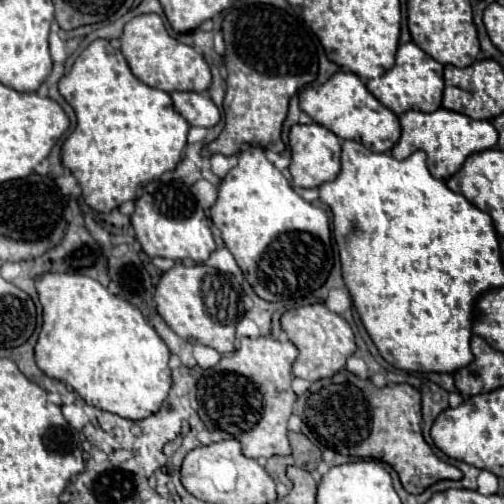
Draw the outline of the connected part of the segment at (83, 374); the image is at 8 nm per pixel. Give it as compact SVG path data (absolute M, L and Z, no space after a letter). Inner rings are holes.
M44 273L36 279L44 307L44 323L34 349L36 363L48 377L70 385L88 405L126 419L146 419L162 407L172 389L172 371L168 367L170 349L136 305L112 295L110 283L103 286L96 279L78 273Z

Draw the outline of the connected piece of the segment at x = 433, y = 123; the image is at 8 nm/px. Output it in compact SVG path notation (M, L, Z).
M438 109L434 113L406 111L400 117L400 125L402 137L392 149L392 155L396 159L404 159L416 149L422 149L428 155L430 173L440 181L448 181L448 177L452 177L452 173L456 173L456 169L460 169L472 153L480 153L480 149L494 149L498 143L498 133L490 121L476 121L448 109Z

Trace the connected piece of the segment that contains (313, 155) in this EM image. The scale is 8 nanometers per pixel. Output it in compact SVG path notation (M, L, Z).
M294 125L290 129L290 149L292 149L292 165L290 175L294 179L294 187L320 187L322 183L334 181L340 173L340 139L326 127L312 125Z

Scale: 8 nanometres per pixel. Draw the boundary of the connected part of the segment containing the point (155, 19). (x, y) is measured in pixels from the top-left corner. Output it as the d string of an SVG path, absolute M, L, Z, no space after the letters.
M156 13L138 15L130 23L126 23L124 33L120 37L122 53L132 69L132 73L146 85L162 89L166 93L172 91L208 91L212 83L210 67L204 61L204 57L190 45L184 45L168 35L164 21Z

